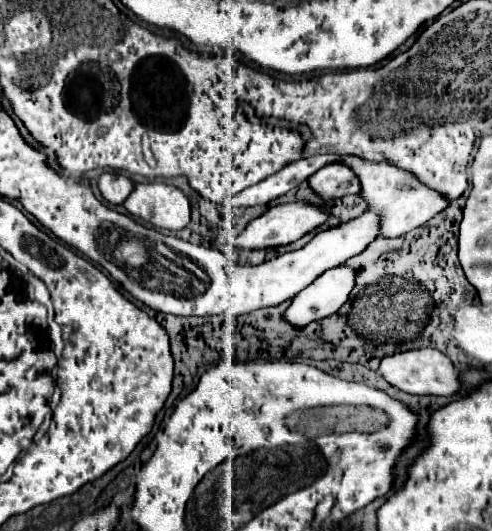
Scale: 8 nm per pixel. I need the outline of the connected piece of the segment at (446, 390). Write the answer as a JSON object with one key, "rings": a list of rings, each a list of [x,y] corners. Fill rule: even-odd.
{"rings":[[[423,347],[423,349],[413,349],[413,351],[403,351],[389,355],[381,361],[379,365],[381,375],[387,383],[393,387],[411,393],[411,395],[453,395],[459,389],[459,375],[449,361],[447,355],[433,347]]]}

